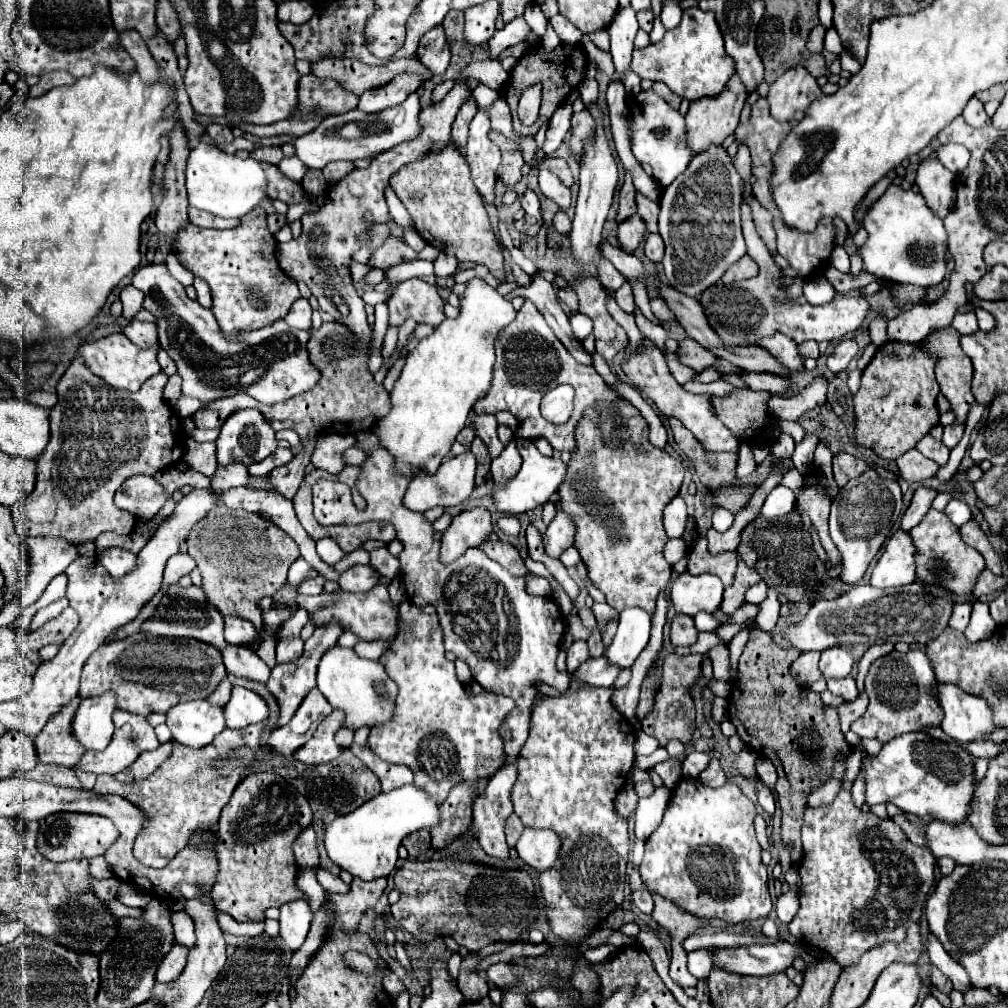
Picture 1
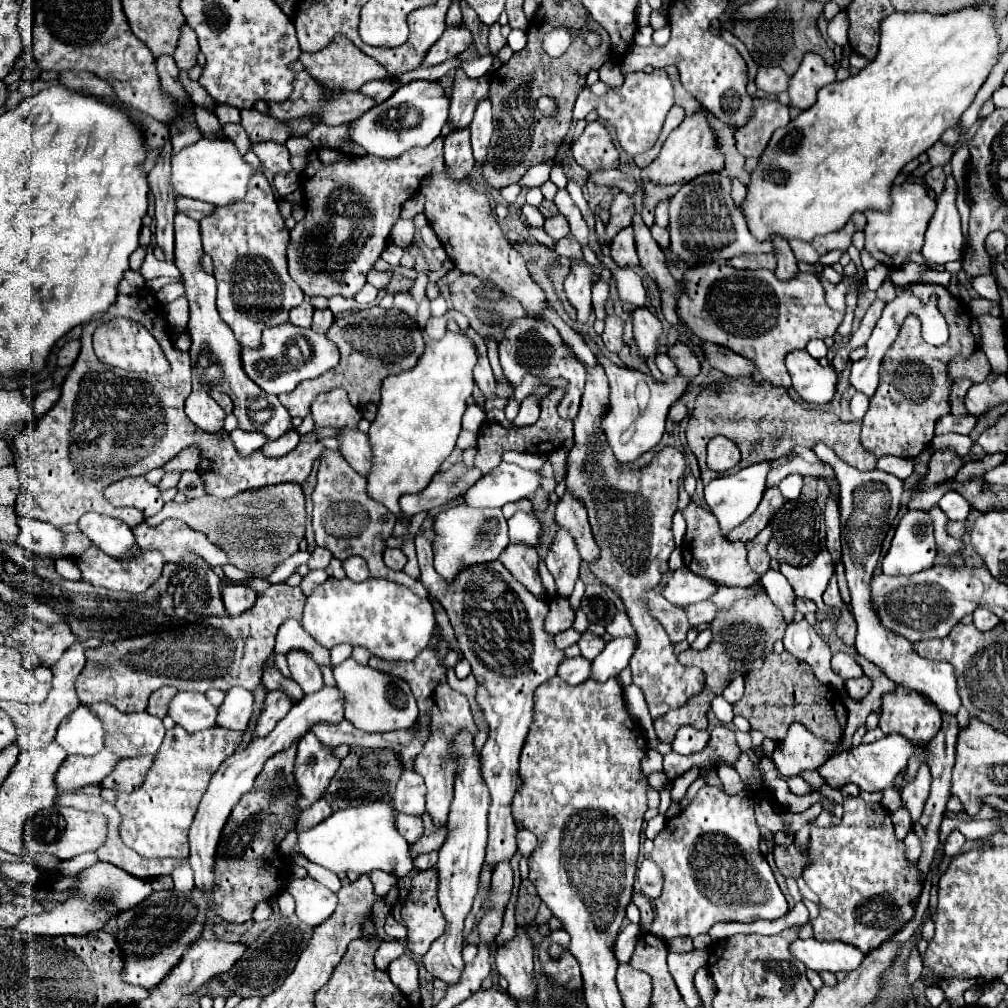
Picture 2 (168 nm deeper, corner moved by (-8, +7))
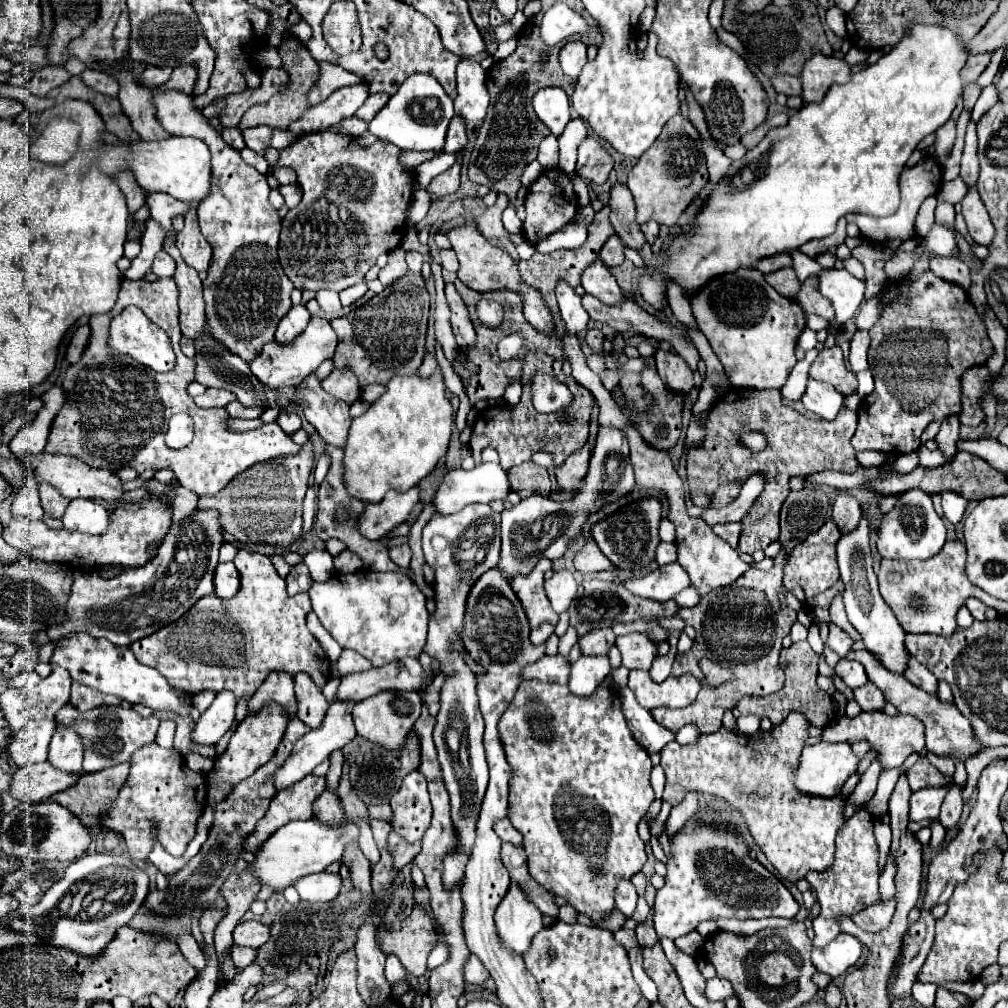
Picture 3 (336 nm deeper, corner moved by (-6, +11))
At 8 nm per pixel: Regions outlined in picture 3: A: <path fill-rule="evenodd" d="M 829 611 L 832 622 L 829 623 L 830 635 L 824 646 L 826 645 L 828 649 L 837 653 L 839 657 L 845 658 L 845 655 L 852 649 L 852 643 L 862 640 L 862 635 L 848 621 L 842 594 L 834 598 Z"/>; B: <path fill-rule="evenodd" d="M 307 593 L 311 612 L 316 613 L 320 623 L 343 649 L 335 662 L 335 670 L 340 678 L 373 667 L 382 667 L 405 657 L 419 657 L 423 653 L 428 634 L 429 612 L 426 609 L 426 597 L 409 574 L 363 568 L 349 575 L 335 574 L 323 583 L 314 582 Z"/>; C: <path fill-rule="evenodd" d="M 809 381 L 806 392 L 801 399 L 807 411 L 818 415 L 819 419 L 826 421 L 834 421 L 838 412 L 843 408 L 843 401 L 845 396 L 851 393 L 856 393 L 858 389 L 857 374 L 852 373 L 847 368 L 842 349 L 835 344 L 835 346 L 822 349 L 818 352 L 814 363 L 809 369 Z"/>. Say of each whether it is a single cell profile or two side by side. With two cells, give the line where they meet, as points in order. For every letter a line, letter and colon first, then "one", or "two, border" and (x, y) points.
A: two, border (831, 622), (837, 624), (853, 641)
B: two, border (343, 650), (349, 648), (359, 652), (373, 666)
C: two, border (810, 379), (821, 380), (831, 384), (844, 396)

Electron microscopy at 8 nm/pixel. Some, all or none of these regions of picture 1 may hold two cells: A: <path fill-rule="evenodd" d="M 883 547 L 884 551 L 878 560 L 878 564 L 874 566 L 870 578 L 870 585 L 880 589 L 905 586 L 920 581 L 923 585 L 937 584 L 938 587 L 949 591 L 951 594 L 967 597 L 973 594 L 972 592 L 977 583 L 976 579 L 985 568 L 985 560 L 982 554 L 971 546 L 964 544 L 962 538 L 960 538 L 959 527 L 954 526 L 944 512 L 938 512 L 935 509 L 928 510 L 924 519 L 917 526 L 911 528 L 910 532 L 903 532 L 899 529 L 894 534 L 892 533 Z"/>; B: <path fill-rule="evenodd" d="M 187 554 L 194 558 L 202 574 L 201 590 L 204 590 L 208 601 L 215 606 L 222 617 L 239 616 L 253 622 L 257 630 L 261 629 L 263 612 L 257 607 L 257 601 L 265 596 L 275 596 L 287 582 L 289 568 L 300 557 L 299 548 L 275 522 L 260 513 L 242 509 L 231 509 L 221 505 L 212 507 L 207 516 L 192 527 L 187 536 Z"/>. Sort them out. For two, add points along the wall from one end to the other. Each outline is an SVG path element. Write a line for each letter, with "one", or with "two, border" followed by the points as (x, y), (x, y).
A: two, border (910, 532), (912, 543), (916, 549), (914, 554), (914, 571), (917, 580)
B: one

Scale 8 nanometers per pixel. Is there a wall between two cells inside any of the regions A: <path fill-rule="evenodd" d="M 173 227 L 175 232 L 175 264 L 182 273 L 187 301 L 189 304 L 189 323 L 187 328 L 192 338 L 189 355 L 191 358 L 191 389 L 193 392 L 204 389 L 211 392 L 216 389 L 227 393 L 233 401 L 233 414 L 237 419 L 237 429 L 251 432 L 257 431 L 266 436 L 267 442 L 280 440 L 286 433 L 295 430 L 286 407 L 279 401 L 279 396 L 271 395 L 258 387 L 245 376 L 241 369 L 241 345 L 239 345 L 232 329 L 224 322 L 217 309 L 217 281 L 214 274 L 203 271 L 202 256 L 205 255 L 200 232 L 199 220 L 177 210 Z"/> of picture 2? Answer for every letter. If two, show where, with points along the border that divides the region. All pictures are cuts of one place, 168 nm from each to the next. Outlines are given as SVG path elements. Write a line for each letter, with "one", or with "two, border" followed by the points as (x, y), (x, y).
A: one

